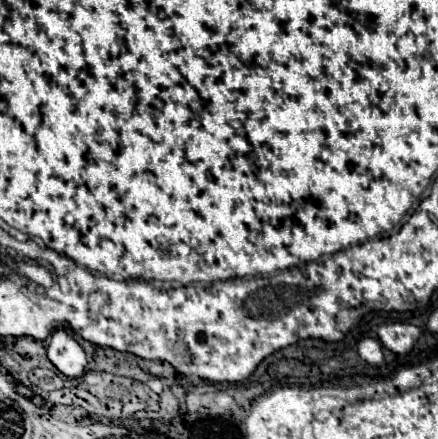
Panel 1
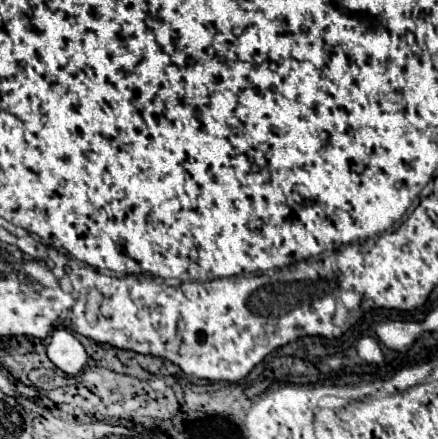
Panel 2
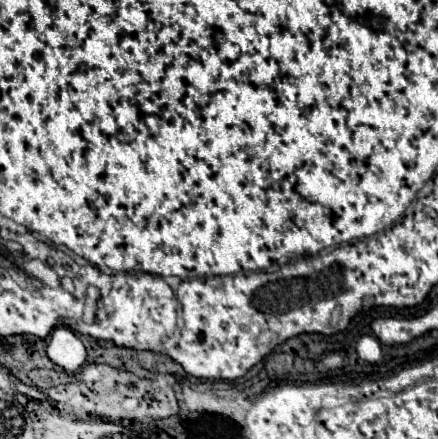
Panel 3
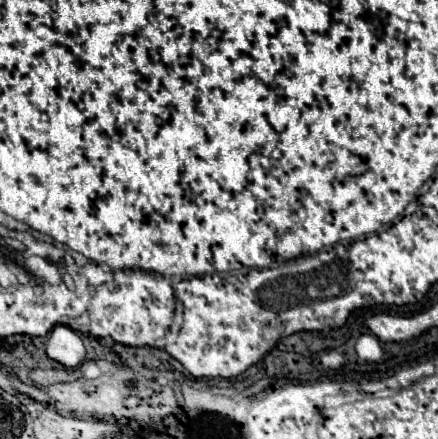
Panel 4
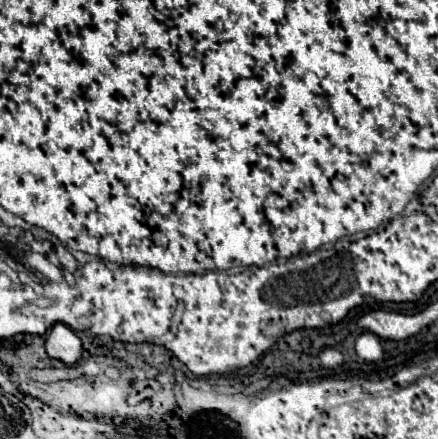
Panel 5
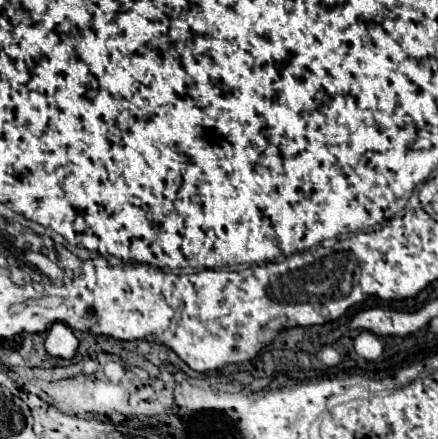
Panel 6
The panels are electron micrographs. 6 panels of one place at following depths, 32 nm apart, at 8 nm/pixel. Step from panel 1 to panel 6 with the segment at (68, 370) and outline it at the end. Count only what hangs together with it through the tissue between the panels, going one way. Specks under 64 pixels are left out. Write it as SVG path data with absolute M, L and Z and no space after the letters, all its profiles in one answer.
M56 322L46 336L46 352L54 358L72 360L76 356L76 350L78 350L78 338L74 336L72 328Z

